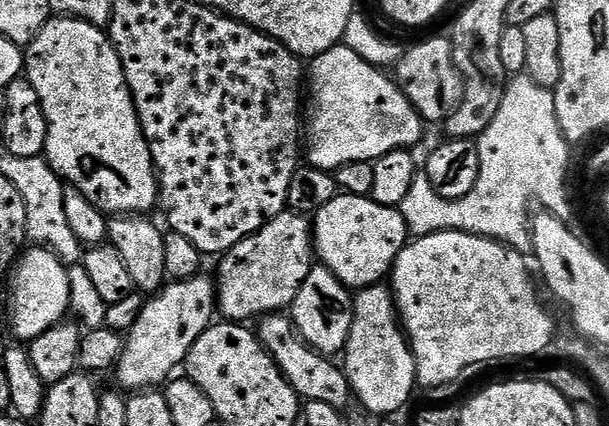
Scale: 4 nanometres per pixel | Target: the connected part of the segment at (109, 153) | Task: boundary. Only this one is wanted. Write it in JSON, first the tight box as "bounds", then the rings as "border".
{"bounds":[25,16,159,218],"border":[[[72,16],[48,20],[34,42],[26,45],[25,79],[37,90],[41,110],[45,110],[45,159],[64,185],[77,189],[97,210],[111,218],[150,213],[150,208],[154,209],[159,202],[159,177],[149,154],[149,142],[137,118],[121,58],[111,44],[110,35]]]}

